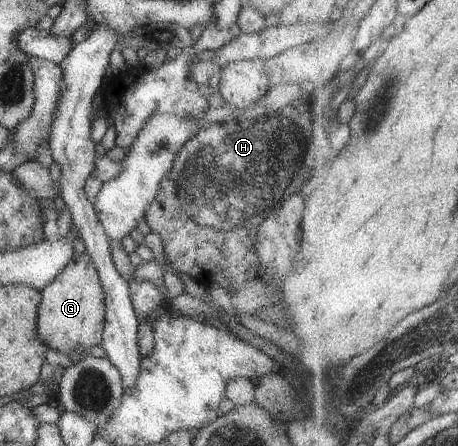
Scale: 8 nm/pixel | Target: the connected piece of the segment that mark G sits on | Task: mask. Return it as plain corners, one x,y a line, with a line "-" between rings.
85,253
71,254
68,262
61,268
57,277
45,286
40,293
40,304
36,318
37,339
42,341
47,348
54,349
64,355
69,351
76,350
77,345
84,348
83,354
87,352
85,347
92,347
100,343
102,338
102,329
104,326
104,293
91,257

